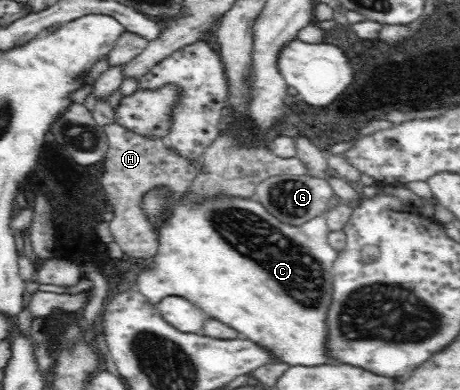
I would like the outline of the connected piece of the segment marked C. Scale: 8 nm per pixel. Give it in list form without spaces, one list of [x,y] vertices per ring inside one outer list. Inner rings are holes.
[[[158,185],[151,188],[150,191],[144,193],[141,198],[141,209],[148,222],[153,224],[153,229],[157,234],[159,243],[160,258],[156,258],[156,270],[152,270],[152,274],[144,274],[144,278],[140,278],[140,282],[136,282],[136,288],[144,294],[146,300],[150,305],[156,306],[161,299],[168,296],[179,296],[187,298],[192,305],[200,308],[208,318],[214,318],[219,322],[227,324],[229,328],[235,330],[240,338],[245,340],[254,341],[254,343],[269,350],[273,356],[280,362],[287,362],[294,366],[316,366],[334,363],[334,359],[328,355],[328,334],[326,318],[328,314],[328,306],[332,300],[332,270],[333,265],[336,263],[339,254],[336,253],[334,247],[328,241],[328,234],[324,230],[322,218],[312,218],[308,222],[301,225],[288,224],[280,218],[276,218],[274,213],[271,213],[260,203],[254,201],[250,197],[236,197],[236,196],[208,196],[206,200],[198,200],[193,202],[187,191],[182,193],[177,199],[170,193],[170,189],[166,185]]]

